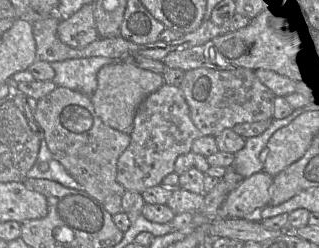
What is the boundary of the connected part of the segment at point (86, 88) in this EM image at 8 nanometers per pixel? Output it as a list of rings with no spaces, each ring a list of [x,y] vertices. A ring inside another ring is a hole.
[[[93,56],[52,62],[50,64],[56,73],[52,81],[57,86],[77,90],[91,97],[97,88],[97,73],[100,68],[116,61],[121,60]]]

